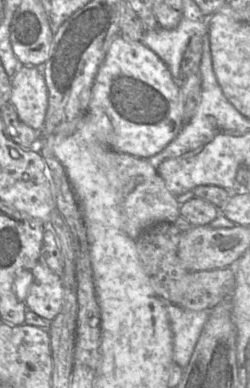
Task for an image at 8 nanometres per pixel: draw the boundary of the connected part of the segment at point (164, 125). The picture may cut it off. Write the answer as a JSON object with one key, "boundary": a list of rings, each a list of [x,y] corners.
{"boundary":[[[121,34],[112,41],[96,74],[88,106],[93,108],[101,108],[111,121],[109,149],[145,159],[161,152],[184,126],[180,83],[155,52]]]}

